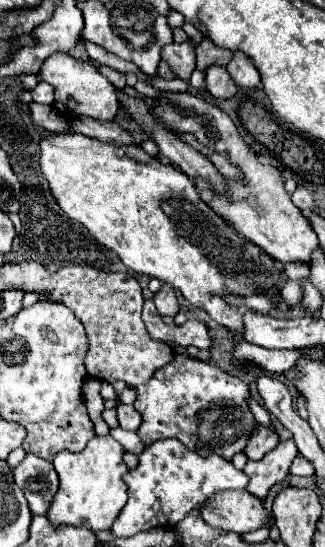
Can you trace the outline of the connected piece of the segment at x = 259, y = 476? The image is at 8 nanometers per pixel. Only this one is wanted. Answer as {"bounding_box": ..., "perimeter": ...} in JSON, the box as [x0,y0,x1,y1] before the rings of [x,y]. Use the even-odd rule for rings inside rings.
{"bounding_box":[243,438,297,498],"perimeter":[[[287,438],[279,442],[263,460],[247,462],[243,468],[243,472],[251,478],[247,490],[259,498],[265,498],[273,484],[287,478],[289,466],[297,454],[297,444],[293,444],[293,438]]]}

